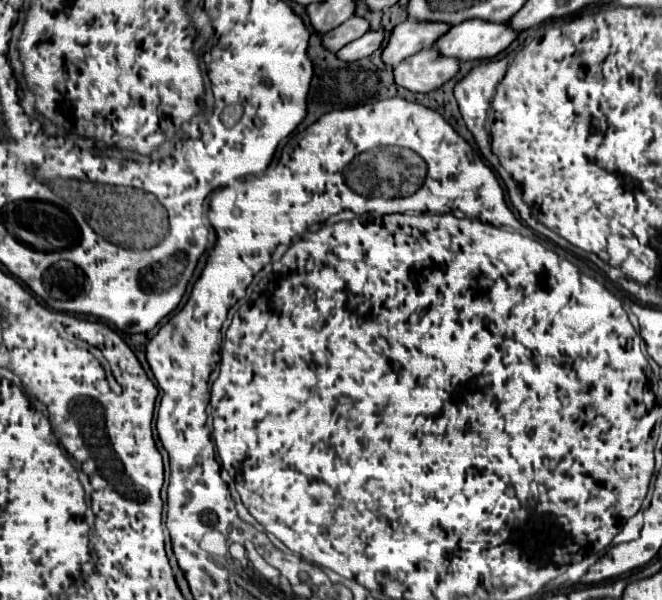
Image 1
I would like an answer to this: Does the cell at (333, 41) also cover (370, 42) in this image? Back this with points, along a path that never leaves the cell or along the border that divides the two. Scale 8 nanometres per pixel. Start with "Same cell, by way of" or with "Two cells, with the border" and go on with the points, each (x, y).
Two cells, with the border (336, 53), (340, 48), (346, 46), (348, 42), (357, 40), (369, 31)

